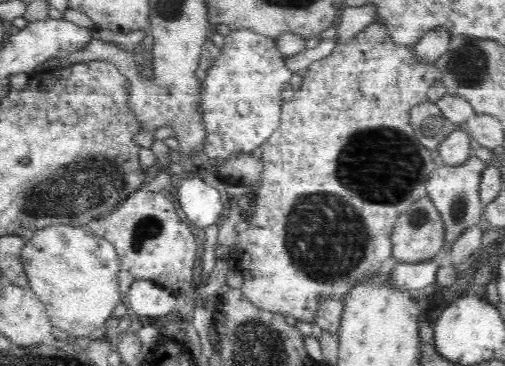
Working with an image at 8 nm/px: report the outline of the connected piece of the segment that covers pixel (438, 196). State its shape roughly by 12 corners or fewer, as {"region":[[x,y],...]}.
{"region":[[483,159],[436,168],[427,181],[444,226],[444,251],[472,225]]}

